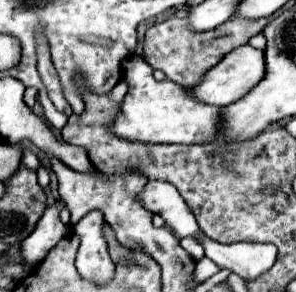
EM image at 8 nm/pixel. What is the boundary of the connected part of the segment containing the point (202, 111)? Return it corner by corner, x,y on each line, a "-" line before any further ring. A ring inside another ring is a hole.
141,56
123,60
123,80
129,86
119,114
111,124
117,138
143,144
205,144
217,138
219,108
201,104
187,94
187,90
171,80
155,82
153,68

